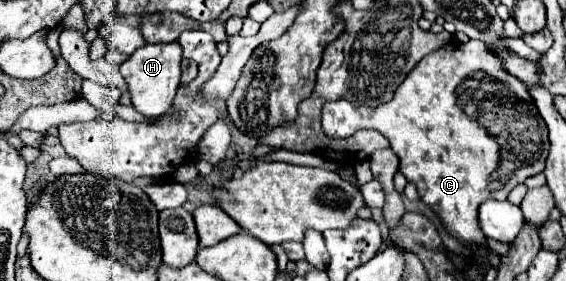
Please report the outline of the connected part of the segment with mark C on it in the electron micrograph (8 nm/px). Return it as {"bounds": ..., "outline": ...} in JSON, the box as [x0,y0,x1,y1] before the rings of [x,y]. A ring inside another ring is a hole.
{"bounds":[322,40,550,248],"outline":[[[470,40],[470,42],[466,42],[466,44],[462,44],[462,42],[448,42],[448,44],[442,46],[440,50],[432,52],[432,56],[424,56],[424,60],[420,60],[420,64],[416,64],[416,68],[414,68],[414,70],[406,76],[406,80],[400,84],[400,88],[396,90],[394,98],[392,98],[390,102],[386,102],[386,104],[380,104],[380,106],[376,106],[376,108],[368,108],[368,106],[356,108],[356,106],[352,106],[348,100],[338,100],[338,102],[328,102],[328,104],[324,104],[324,108],[322,108],[322,128],[324,128],[324,132],[326,132],[330,138],[348,138],[348,136],[352,136],[354,132],[358,132],[358,130],[362,130],[362,128],[372,128],[372,130],[378,130],[380,134],[384,134],[384,136],[390,140],[390,148],[392,148],[392,150],[396,152],[396,156],[400,158],[400,172],[406,176],[408,182],[412,182],[412,184],[418,188],[420,200],[440,218],[444,230],[446,230],[450,236],[454,236],[456,240],[460,240],[462,244],[472,242],[472,244],[476,244],[478,248],[484,248],[484,246],[486,246],[486,236],[484,236],[484,232],[482,232],[482,228],[480,228],[480,224],[478,224],[478,208],[480,208],[480,204],[482,204],[484,200],[488,200],[488,198],[506,200],[508,192],[510,192],[516,184],[524,182],[528,176],[534,176],[534,174],[538,174],[538,172],[544,172],[544,164],[546,164],[546,156],[548,156],[548,148],[550,148],[550,142],[548,142],[548,128],[546,128],[542,116],[538,114],[536,104],[534,104],[534,100],[532,100],[532,96],[530,96],[526,84],[524,84],[522,80],[516,80],[516,76],[504,72],[502,60],[500,60],[496,54],[488,52],[486,46],[484,46],[484,42],[480,42],[480,40]],[[462,108],[478,108],[478,118],[468,116]]]}

